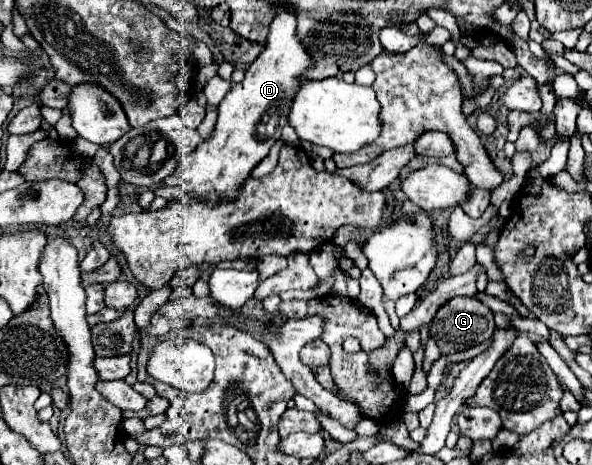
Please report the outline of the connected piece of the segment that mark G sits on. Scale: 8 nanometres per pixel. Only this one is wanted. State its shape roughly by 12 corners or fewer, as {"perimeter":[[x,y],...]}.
{"perimeter":[[454,297],[430,323],[442,355],[488,341],[494,313]]}

